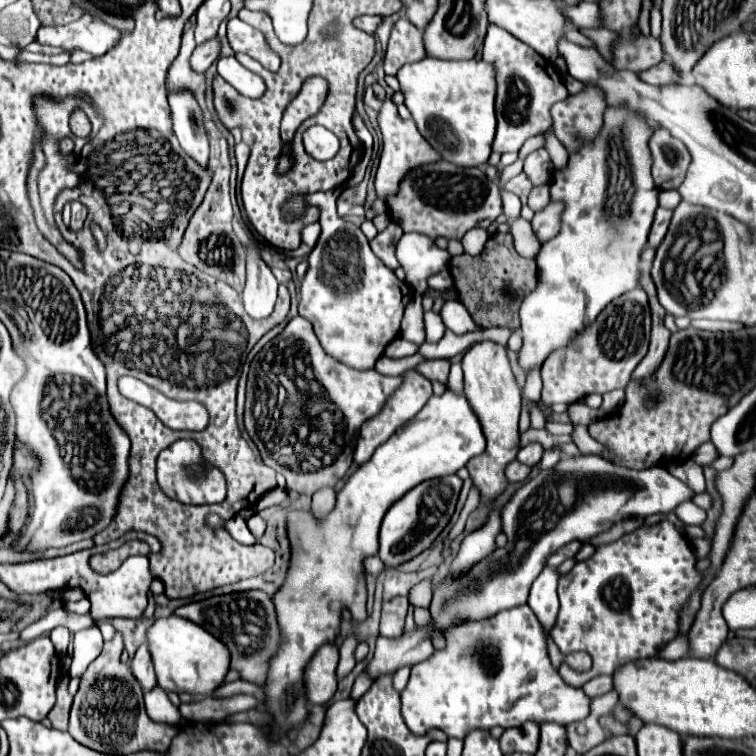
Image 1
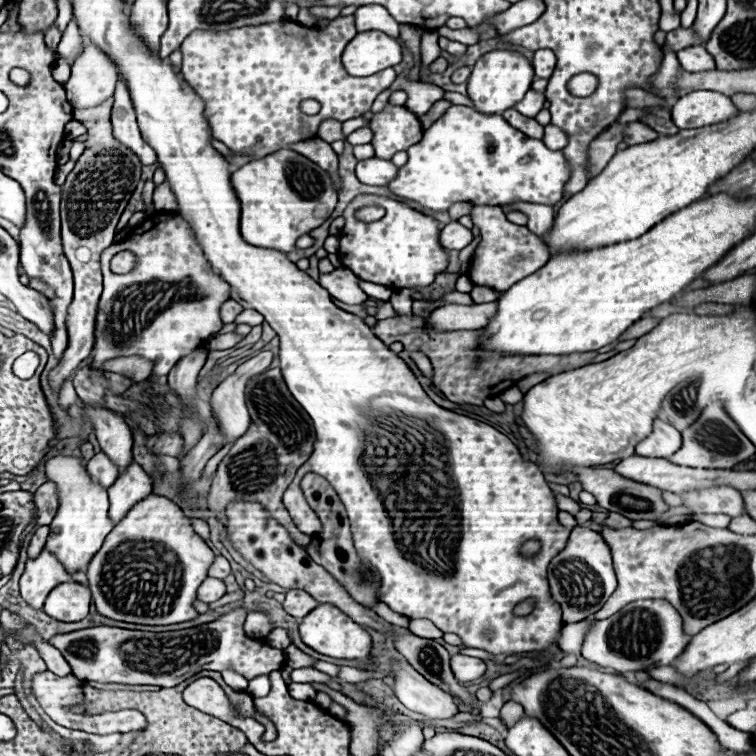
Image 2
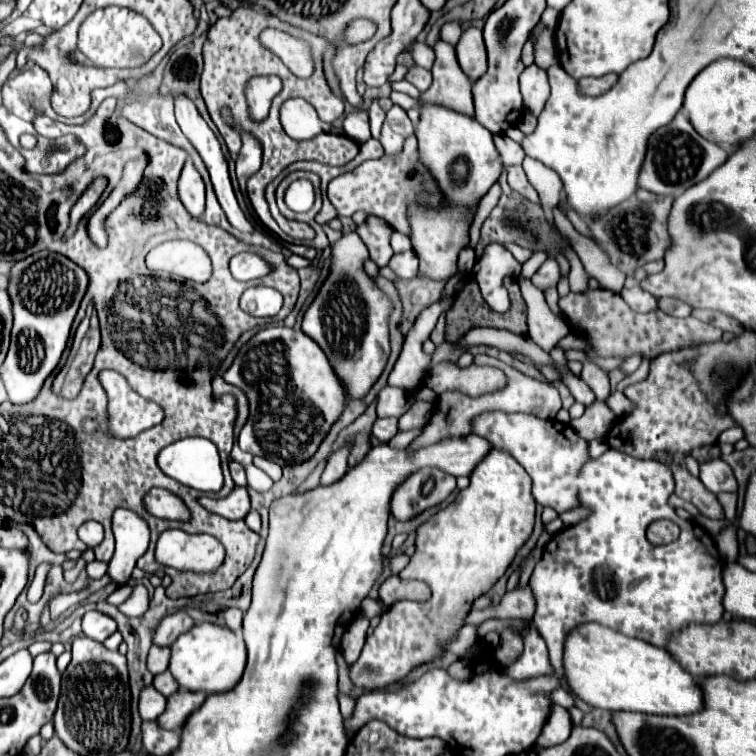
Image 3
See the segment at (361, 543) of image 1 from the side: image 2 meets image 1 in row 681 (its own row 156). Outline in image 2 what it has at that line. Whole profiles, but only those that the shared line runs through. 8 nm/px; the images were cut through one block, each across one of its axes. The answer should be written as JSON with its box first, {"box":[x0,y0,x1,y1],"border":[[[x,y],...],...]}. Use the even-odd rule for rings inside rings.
{"box":[232,148,338,252],"border":[[[286,148],[238,168],[232,174],[232,186],[242,204],[242,238],[252,246],[280,252],[294,250],[296,240],[318,228],[332,214],[338,200],[330,174],[302,154]],[[318,206],[324,208],[324,214],[316,214]]]}

